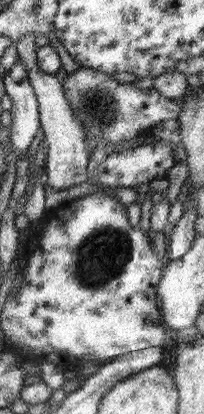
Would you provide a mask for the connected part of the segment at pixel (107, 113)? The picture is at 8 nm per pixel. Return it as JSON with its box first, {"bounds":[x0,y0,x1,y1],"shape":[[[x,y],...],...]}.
{"bounds":[62,65,181,154],"shape":[[[81,65],[75,73],[67,74],[62,90],[72,110],[85,126],[90,154],[102,141],[110,141],[117,147],[132,139],[142,141],[142,134],[152,126],[158,122],[177,119],[181,113],[178,104],[162,97],[155,89],[141,90],[134,83],[119,84],[112,74]]]}

